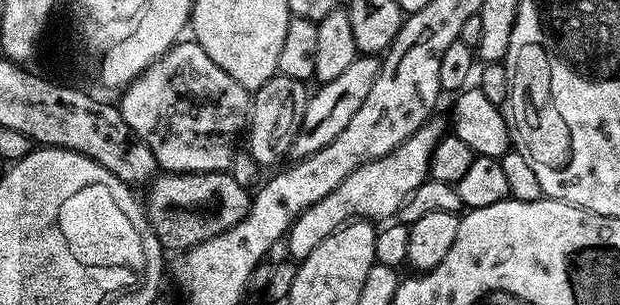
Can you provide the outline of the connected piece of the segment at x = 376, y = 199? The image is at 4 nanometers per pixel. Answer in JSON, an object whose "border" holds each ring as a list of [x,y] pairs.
{"border":[[[431,119],[388,155],[356,167],[356,171],[352,171],[352,175],[348,175],[336,191],[324,195],[324,199],[312,203],[312,207],[295,217],[290,224],[290,232],[284,238],[284,246],[291,253],[287,254],[300,263],[347,221],[369,219],[382,223],[393,218],[406,198],[412,196],[430,177],[430,161],[434,157],[434,149],[442,140],[441,123],[438,119]]]}

